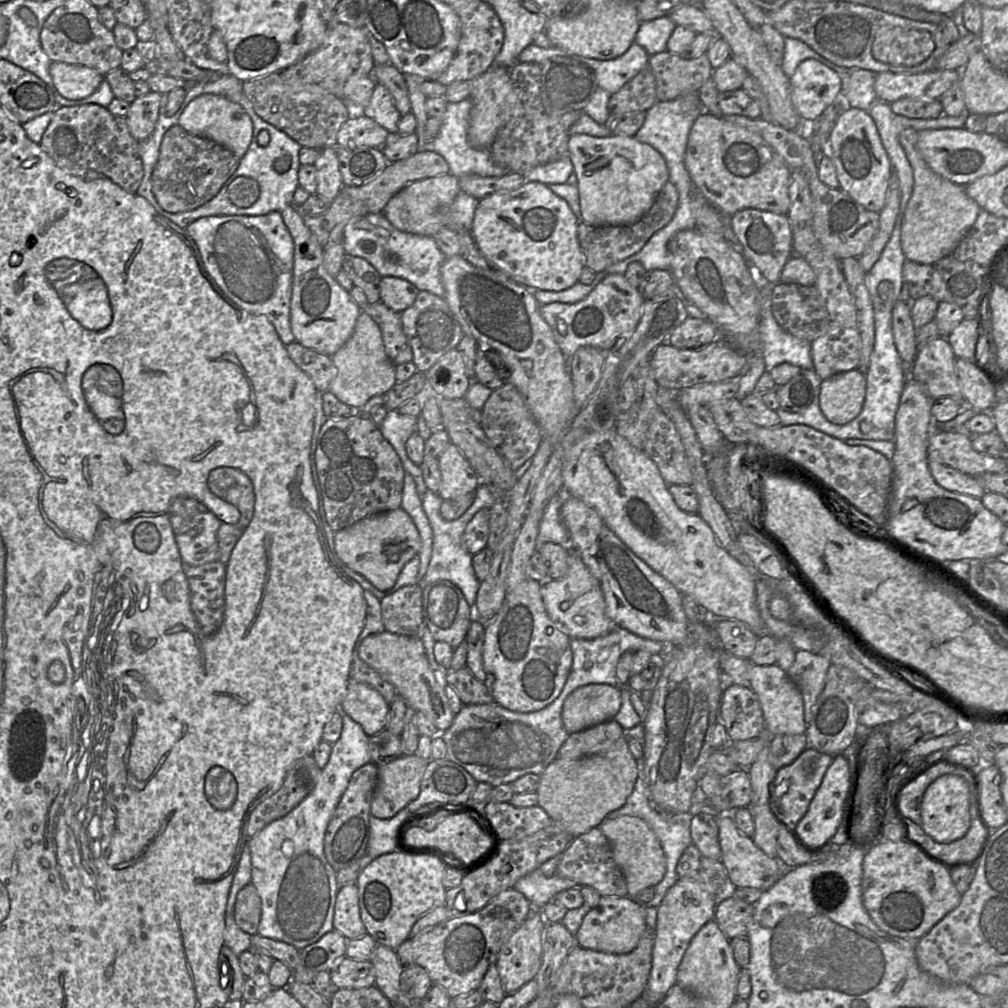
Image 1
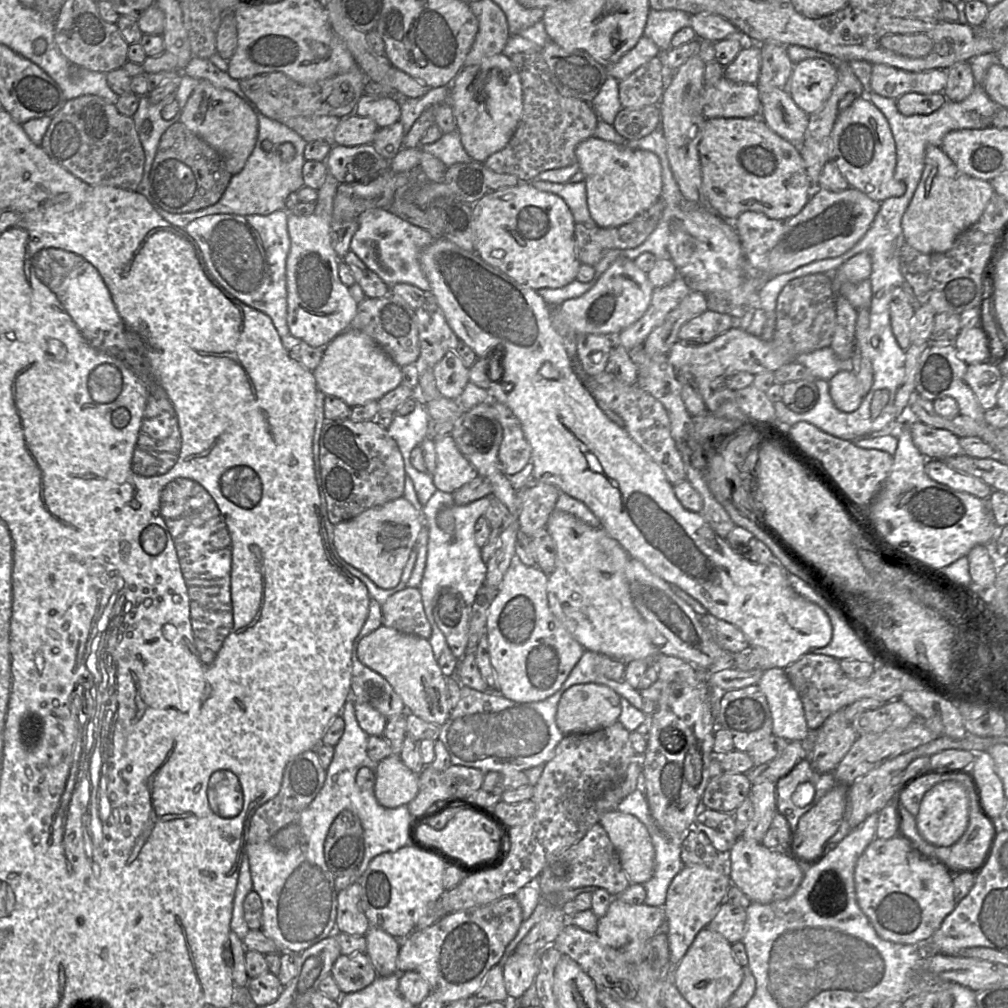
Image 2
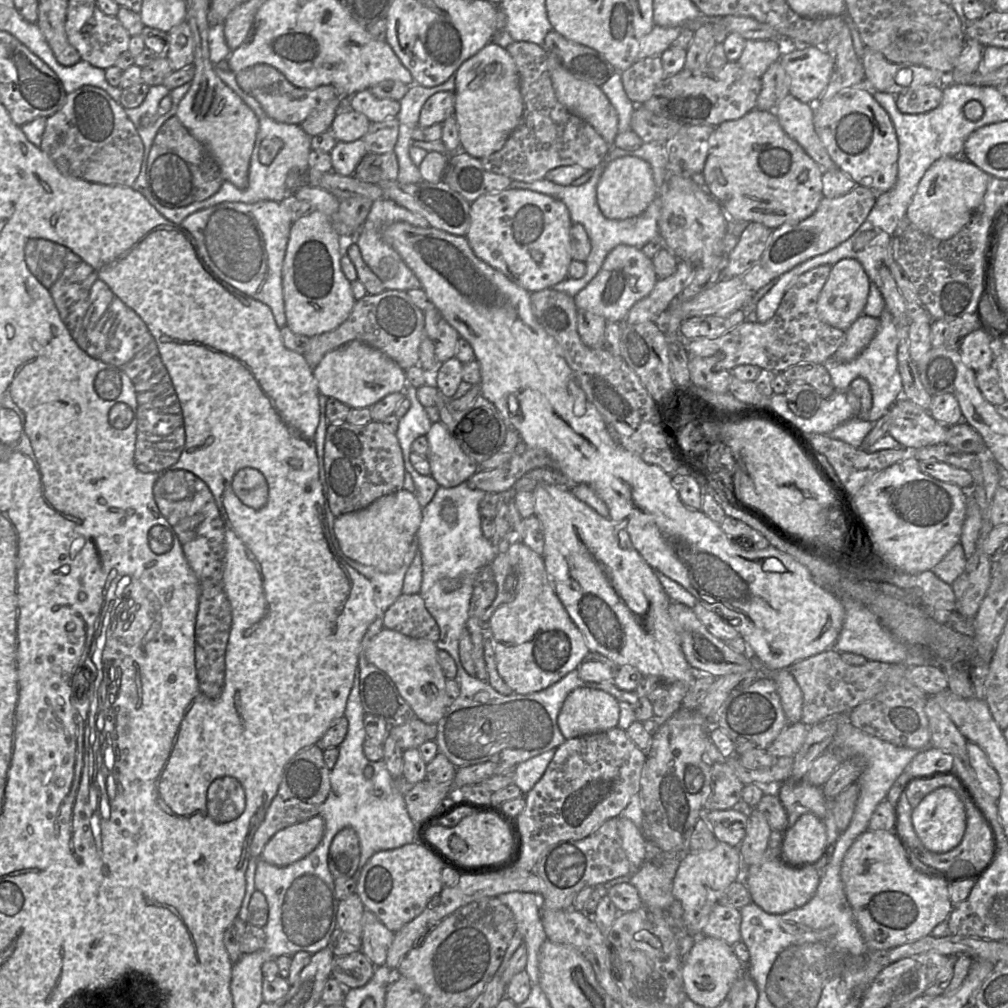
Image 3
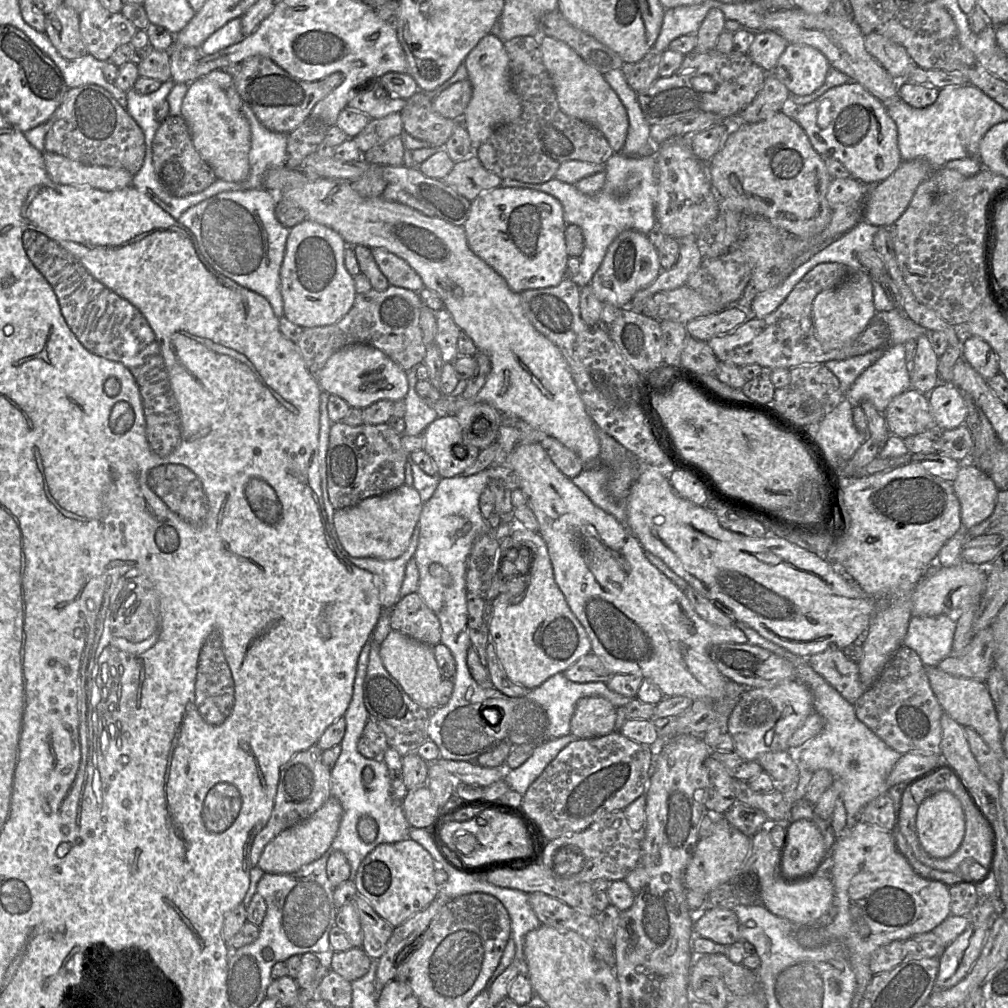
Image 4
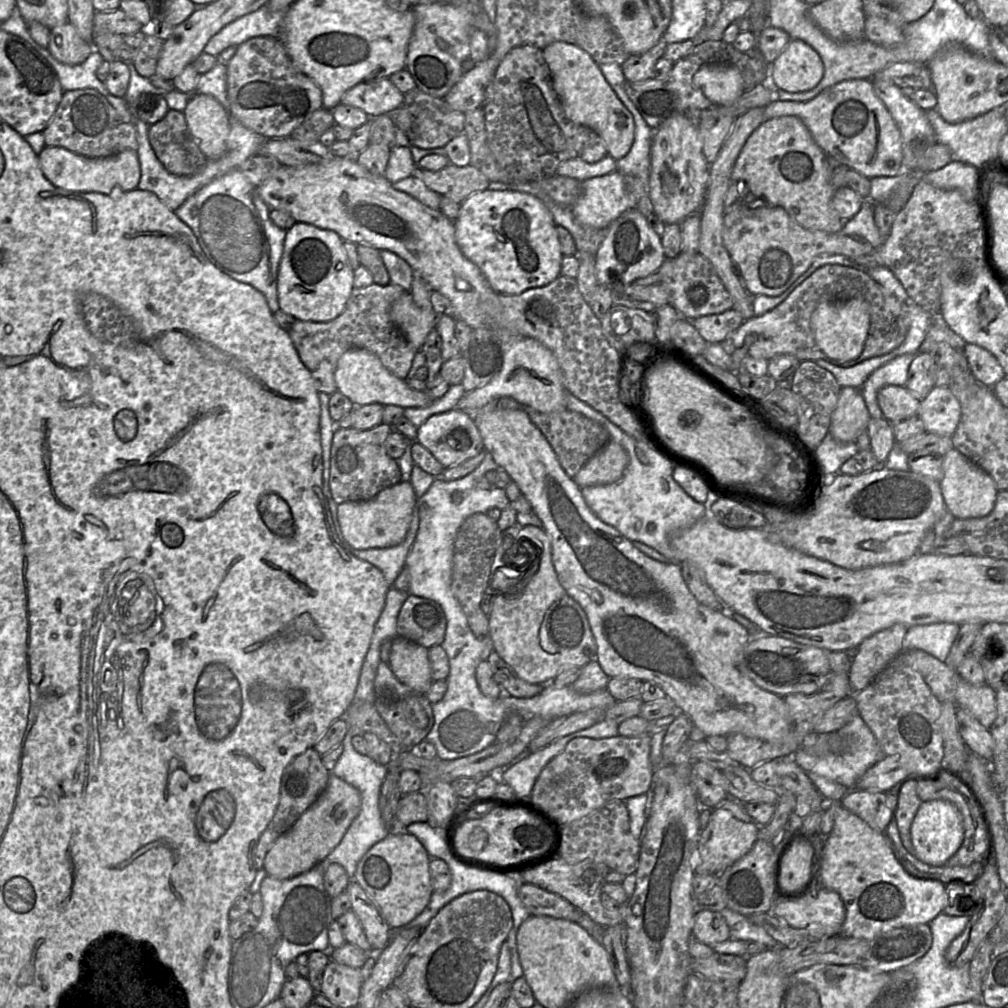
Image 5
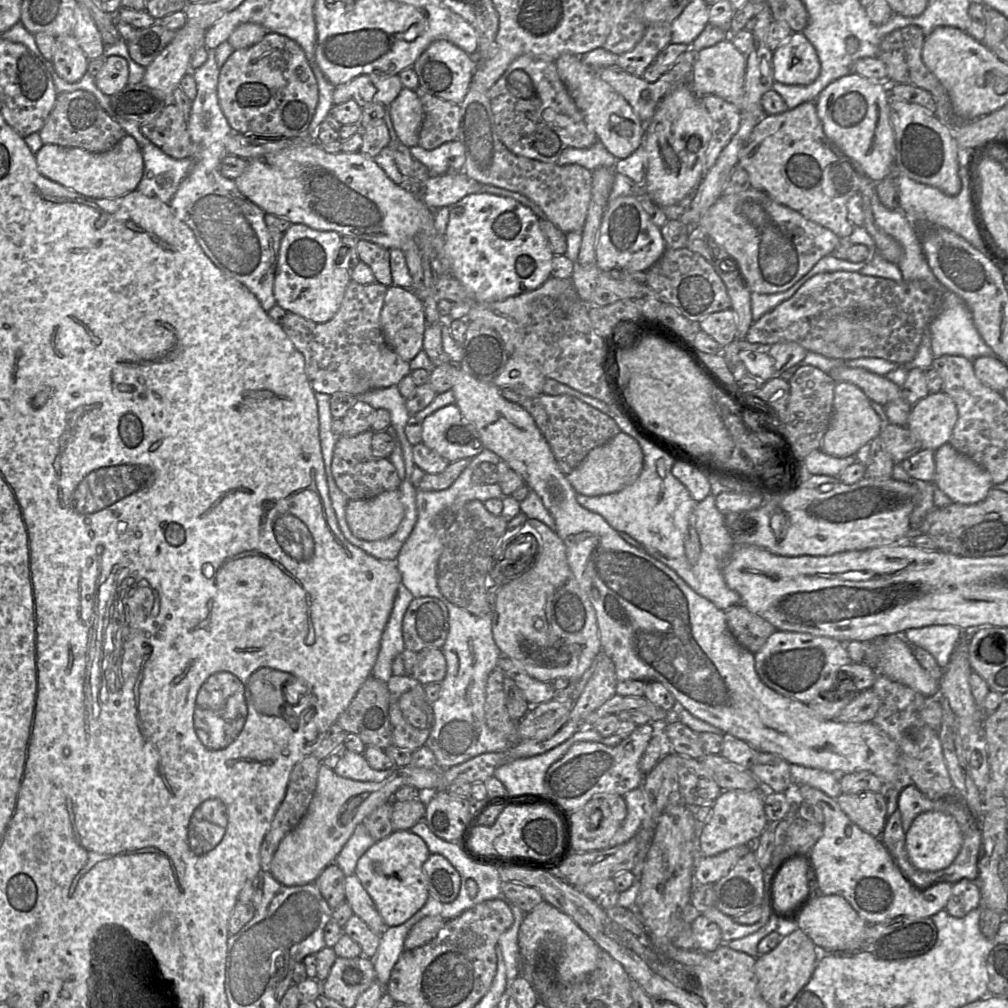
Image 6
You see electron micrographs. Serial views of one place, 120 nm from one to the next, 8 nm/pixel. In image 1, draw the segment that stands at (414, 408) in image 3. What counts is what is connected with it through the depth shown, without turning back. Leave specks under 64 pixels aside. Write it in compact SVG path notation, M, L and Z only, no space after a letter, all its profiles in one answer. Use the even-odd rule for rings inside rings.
M388 410L379 429L384 438L392 445L400 460L408 457L405 444L408 438L417 432L417 417L400 414L397 410Z

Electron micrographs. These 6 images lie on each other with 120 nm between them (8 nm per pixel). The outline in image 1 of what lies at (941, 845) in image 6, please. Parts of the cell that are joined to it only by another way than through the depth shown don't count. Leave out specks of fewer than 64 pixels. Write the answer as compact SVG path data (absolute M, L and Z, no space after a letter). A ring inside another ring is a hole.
M946 774L929 785L922 800L922 829L933 840L949 844L966 835L971 824L971 794L968 781L956 774Z

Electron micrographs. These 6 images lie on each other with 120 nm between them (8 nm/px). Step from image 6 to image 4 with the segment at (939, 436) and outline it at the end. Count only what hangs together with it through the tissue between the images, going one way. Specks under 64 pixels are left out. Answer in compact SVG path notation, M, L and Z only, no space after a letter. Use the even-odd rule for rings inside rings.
M939 382L927 395L938 430L950 430L964 424L967 407L964 394L951 383Z

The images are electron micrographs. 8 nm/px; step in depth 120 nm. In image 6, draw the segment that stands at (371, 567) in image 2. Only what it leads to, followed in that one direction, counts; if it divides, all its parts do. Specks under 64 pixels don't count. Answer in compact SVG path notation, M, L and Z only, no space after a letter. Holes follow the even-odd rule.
M398 489L374 498L348 500L345 516L352 534L365 541L378 541L393 535L405 515Z

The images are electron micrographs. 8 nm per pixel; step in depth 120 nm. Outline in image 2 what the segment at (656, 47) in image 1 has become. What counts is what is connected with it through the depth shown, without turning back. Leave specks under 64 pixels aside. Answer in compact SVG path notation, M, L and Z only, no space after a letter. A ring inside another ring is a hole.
M649 10L643 36L650 38L661 53L671 48L674 35L684 27L689 27L690 15L681 10Z

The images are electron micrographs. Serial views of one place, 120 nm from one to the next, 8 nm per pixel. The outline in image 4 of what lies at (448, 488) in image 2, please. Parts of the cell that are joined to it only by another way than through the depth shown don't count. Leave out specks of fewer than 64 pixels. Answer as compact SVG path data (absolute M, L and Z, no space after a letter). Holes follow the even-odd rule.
M455 414L437 417L427 426L423 435L423 450L430 456L441 478L463 475L481 452L464 441Z

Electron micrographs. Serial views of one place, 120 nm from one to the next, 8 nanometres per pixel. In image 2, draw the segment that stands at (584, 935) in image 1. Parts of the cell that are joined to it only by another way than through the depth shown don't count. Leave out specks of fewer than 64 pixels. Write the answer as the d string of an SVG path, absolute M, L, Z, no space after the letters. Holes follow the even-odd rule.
M614 897L604 916L598 918L597 935L599 941L609 947L620 949L633 939L649 941L666 922L664 906L650 906L645 903L633 905Z

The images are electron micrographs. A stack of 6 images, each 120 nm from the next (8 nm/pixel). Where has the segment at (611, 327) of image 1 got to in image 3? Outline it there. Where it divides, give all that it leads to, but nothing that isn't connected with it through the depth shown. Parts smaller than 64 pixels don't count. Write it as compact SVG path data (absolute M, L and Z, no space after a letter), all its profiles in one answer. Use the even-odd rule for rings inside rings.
M624 244L618 245L608 254L595 278L574 296L575 304L578 309L590 311L603 317L608 322L622 322L630 309L652 291L657 280L652 259L647 258L642 250Z

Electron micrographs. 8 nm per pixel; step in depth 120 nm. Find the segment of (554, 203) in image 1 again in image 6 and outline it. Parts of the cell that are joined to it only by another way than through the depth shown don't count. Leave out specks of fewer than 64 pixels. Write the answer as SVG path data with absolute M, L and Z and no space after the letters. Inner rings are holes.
M489 193L464 197L450 208L444 239L450 273L477 301L500 301L536 290L552 275L554 254L540 229L539 218L513 198Z

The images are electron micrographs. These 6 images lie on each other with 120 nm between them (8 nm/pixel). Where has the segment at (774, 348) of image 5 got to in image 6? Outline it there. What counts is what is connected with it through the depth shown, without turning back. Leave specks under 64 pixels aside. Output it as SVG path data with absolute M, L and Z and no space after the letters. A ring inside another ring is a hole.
M825 272L812 277L790 299L755 321L749 328L745 340L767 347L779 342L796 342L808 352L833 359L879 358L904 364L914 359L924 331L942 310L941 293L927 283L904 280L896 282L886 278L861 275L859 272ZM836 321L847 321L851 324L851 331L856 331L856 341L848 348L842 349L834 341L827 339L827 331L832 329L832 322Z

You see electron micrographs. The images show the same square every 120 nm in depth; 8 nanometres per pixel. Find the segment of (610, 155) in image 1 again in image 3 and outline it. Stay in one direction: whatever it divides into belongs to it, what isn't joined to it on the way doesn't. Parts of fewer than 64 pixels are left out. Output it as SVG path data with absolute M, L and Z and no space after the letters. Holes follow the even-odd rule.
M625 156L608 162L597 185L597 203L610 220L624 220L642 214L656 196L650 165L641 158Z

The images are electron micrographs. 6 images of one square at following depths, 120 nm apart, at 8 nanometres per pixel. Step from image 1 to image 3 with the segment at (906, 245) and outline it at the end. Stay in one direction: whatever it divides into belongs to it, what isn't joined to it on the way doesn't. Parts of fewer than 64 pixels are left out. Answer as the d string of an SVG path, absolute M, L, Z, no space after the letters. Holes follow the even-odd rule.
M941 157L923 175L905 217L926 235L939 240L950 239L970 222L983 201L988 183L989 175L970 162Z

